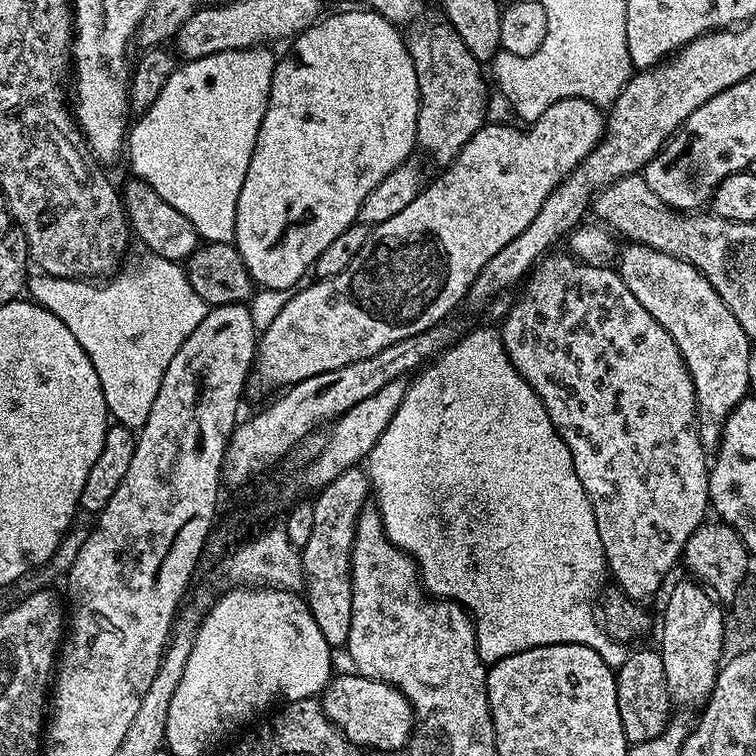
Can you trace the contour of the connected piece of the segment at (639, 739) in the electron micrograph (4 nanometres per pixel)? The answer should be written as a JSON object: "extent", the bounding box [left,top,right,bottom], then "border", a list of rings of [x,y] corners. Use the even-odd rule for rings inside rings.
{"extent":[615,647,673,745],"border":[[[655,647],[629,651],[626,662],[615,669],[618,694],[618,718],[622,718],[622,730],[629,745],[650,742],[666,730],[673,715],[672,696],[666,686],[666,670],[662,670],[662,658]]]}

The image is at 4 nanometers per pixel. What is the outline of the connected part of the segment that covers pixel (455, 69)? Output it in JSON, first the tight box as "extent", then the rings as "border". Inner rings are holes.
{"extent":[406,11,488,166],"border":[[[429,11],[423,18],[407,25],[406,43],[414,62],[420,95],[416,148],[424,151],[439,166],[447,166],[460,153],[462,146],[470,142],[473,134],[484,127],[484,111],[488,106],[484,98],[484,76],[480,73],[481,61],[466,50],[466,42],[458,38],[458,30],[450,26],[443,11],[435,11]]]}

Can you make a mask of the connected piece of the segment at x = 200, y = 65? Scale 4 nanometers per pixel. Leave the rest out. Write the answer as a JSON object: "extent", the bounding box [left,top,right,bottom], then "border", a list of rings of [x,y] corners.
{"extent":[126,46,277,244],"border":[[[257,46],[255,48],[239,48],[238,50],[226,50],[218,54],[210,54],[201,60],[190,60],[181,63],[174,74],[166,82],[160,97],[154,102],[152,108],[139,113],[140,120],[131,125],[130,131],[126,136],[126,156],[132,163],[131,175],[137,180],[145,180],[160,197],[174,210],[182,210],[186,218],[194,226],[197,237],[201,241],[211,242],[213,244],[230,244],[236,239],[236,215],[238,214],[238,194],[242,190],[242,182],[246,182],[246,170],[250,166],[250,158],[254,154],[254,142],[258,138],[258,130],[262,126],[262,118],[266,114],[266,106],[270,98],[270,86],[272,85],[272,75],[276,69],[277,57],[272,56],[271,47]]]}

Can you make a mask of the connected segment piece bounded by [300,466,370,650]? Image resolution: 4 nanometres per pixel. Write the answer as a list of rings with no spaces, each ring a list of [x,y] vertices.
[[[363,467],[346,469],[330,481],[325,488],[315,493],[314,526],[310,533],[310,542],[302,549],[300,561],[304,567],[302,596],[308,605],[322,638],[340,650],[348,643],[350,618],[352,617],[352,542],[356,519],[366,507],[370,496],[368,474]]]

